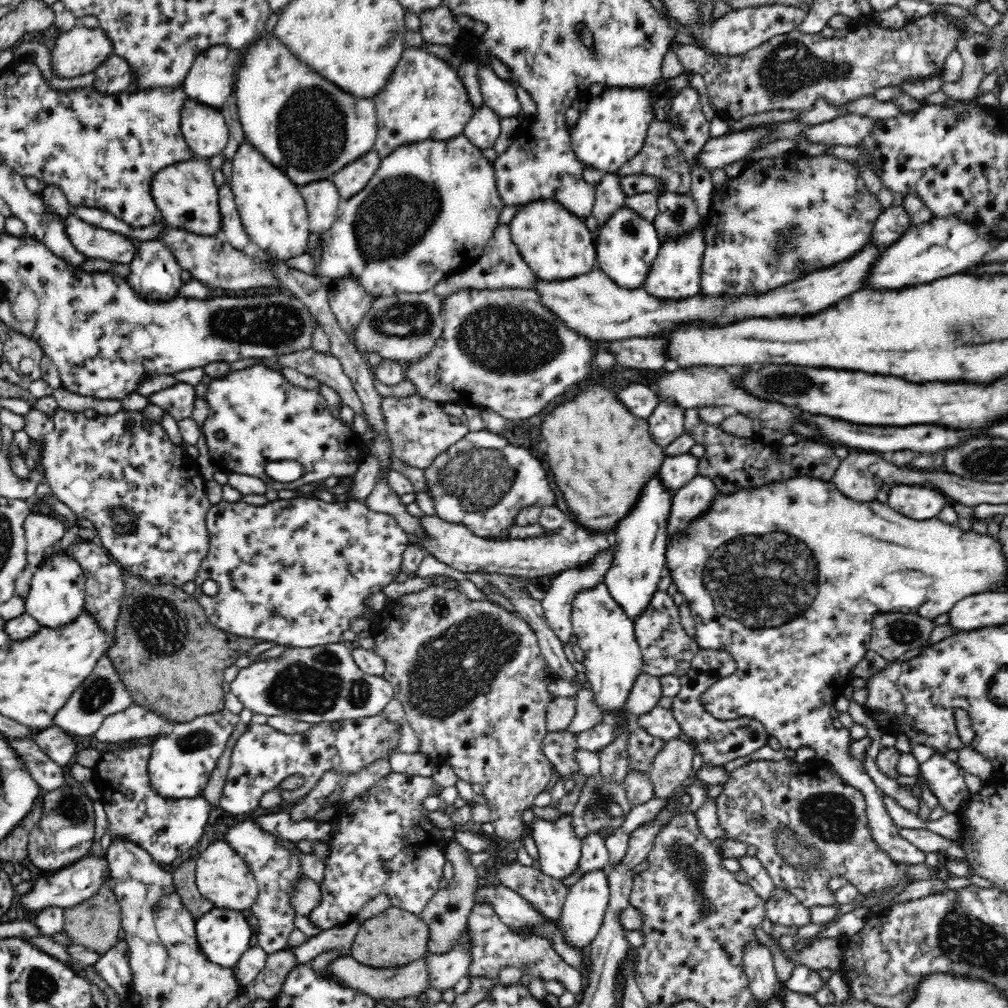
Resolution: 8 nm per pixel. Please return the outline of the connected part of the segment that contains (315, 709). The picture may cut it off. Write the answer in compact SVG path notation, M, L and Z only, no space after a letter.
M345 642L328 643L325 645L318 645L313 647L288 647L286 651L279 658L270 658L265 662L254 661L248 668L242 668L236 678L230 683L231 694L237 696L243 704L243 708L251 710L253 714L266 714L266 716L287 716L302 722L309 722L311 725L317 722L336 720L356 720L357 718L364 718L381 713L392 698L394 698L394 687L391 682L388 682L384 677L372 676L362 671L353 660L351 654L352 645Z

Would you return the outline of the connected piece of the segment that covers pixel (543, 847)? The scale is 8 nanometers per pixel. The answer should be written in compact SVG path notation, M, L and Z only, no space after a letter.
M563 811L555 821L538 818L528 828L538 848L540 869L559 880L572 876L582 856L582 841L574 832L571 814Z

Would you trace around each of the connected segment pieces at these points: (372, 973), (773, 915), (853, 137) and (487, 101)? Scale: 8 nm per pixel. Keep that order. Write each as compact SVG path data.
M340 955L334 957L334 960L329 962L326 972L334 974L346 986L359 990L376 999L376 1001L381 999L396 1001L414 996L418 997L421 992L424 992L429 987L427 956L422 956L422 958L418 958L404 966L376 968L356 961L352 955L345 957Z
M776 888L774 896L765 901L765 916L772 923L778 922L784 926L797 926L798 928L812 922L810 909L802 906L793 894L782 888Z
M850 114L830 122L811 125L804 135L805 140L809 142L856 147L874 132L874 127L874 119Z
M478 64L478 69L480 90L485 106L496 112L500 119L512 117L516 119L522 109L513 84L499 78L491 66Z

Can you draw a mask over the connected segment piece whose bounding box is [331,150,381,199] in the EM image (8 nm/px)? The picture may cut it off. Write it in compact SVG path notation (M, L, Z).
M372 150L336 172L331 177L331 180L337 187L340 198L347 199L353 194L360 193L360 190L364 190L366 184L370 182L378 171L380 163L380 155Z

